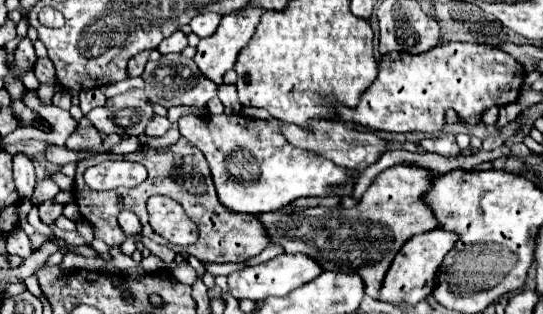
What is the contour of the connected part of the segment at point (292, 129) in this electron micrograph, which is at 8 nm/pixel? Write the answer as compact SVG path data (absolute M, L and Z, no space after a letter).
M313 118L307 122L305 128L297 126L297 124L289 124L289 122L281 122L277 120L281 134L287 138L289 144L321 154L323 158L331 158L337 166L343 168L359 168L365 170L367 166L371 166L373 162L379 160L379 156L385 152L385 140L381 140L379 136L375 136L373 132L361 132L355 130L351 126L347 126L341 120L325 120L325 118Z

